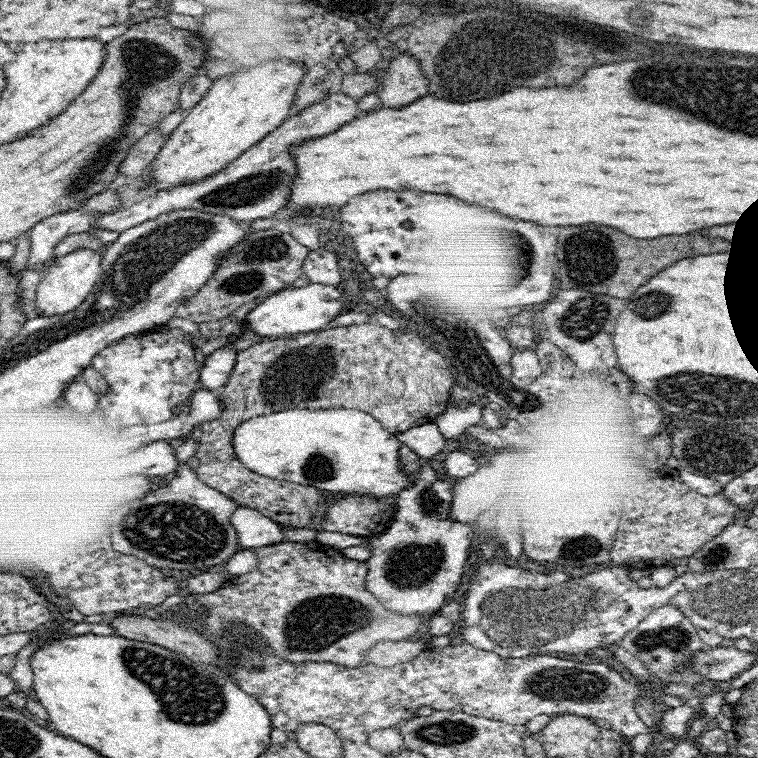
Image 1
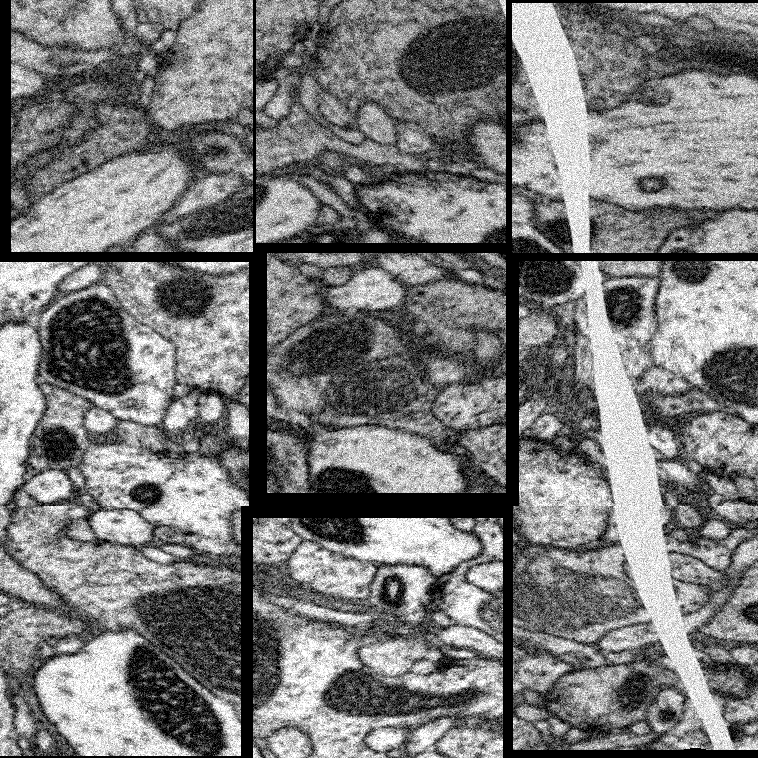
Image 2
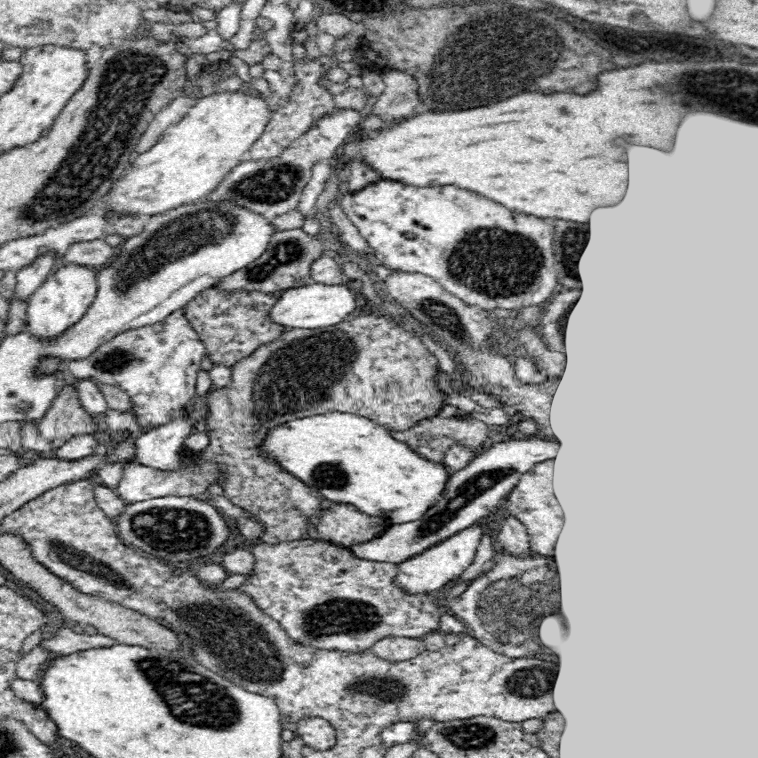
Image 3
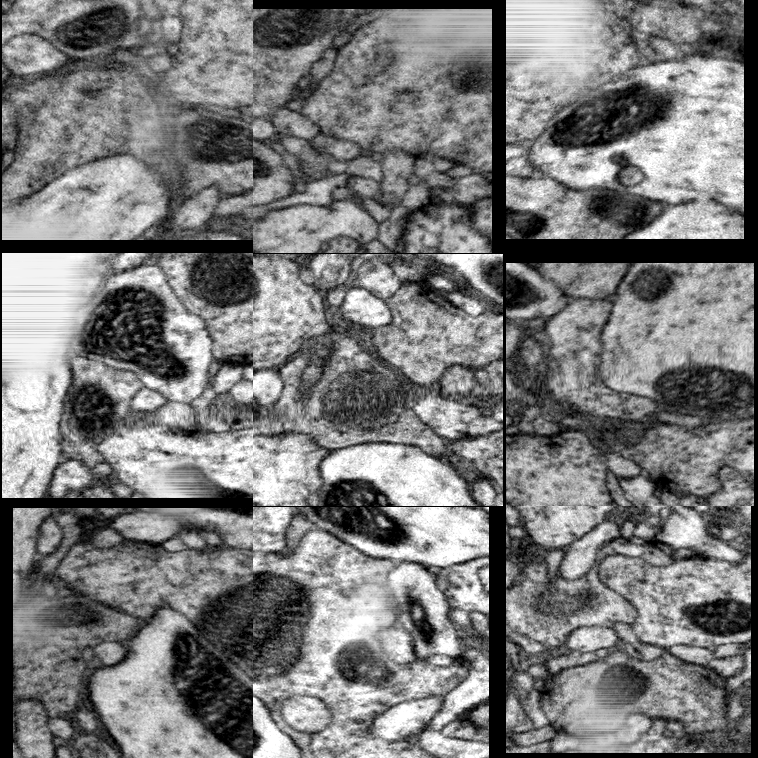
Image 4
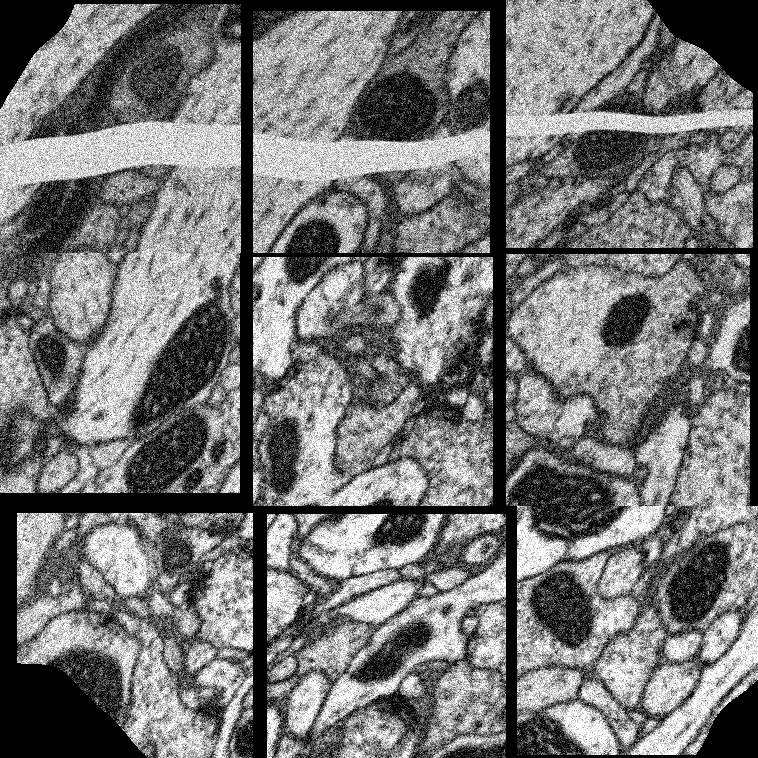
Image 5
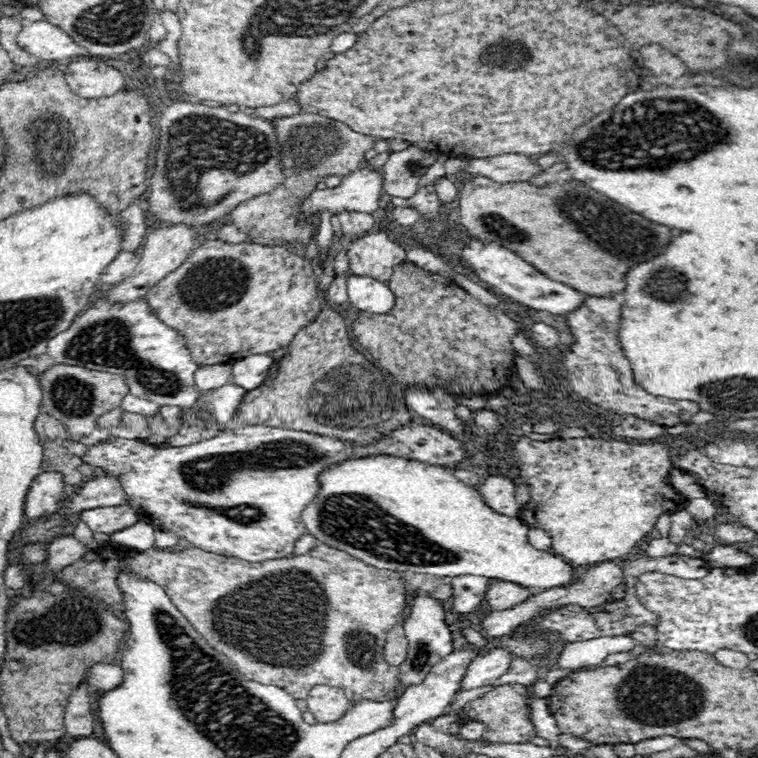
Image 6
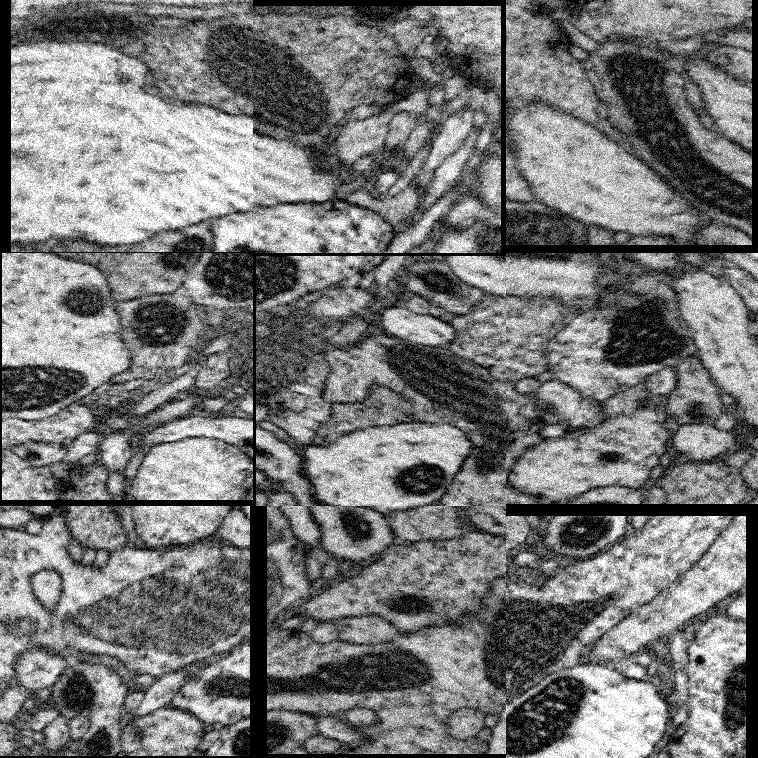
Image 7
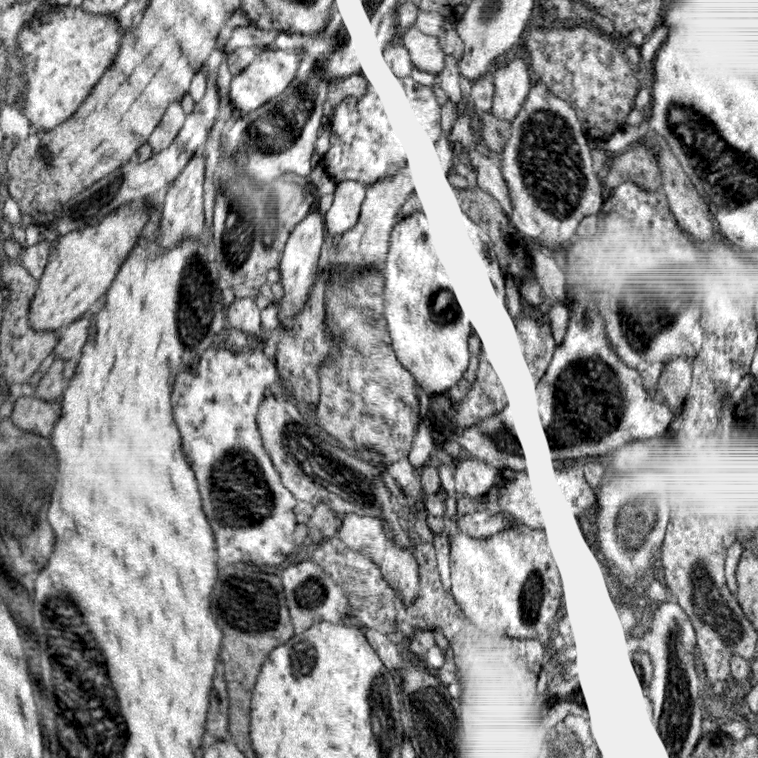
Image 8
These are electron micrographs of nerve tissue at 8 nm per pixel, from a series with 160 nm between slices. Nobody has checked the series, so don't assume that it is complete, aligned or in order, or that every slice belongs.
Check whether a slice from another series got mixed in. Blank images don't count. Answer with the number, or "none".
none

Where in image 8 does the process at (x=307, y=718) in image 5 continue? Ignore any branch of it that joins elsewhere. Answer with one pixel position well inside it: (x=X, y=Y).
(x=512, y=82)

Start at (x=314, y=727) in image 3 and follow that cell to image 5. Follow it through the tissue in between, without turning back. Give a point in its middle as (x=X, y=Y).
(x=669, y=687)

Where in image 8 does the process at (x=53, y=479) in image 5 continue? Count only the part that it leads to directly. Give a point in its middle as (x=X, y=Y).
(x=170, y=126)

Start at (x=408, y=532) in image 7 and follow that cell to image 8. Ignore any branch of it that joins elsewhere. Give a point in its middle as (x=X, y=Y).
(x=531, y=347)

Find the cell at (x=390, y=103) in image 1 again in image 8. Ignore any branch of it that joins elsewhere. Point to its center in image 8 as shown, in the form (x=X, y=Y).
(x=29, y=413)

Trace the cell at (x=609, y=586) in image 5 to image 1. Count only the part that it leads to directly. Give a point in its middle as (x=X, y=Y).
(x=386, y=654)

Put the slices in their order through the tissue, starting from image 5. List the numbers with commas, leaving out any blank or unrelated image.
5, 8, 1, 3, 7, 2, 4, 6

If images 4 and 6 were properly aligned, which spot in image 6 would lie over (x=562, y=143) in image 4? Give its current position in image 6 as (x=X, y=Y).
(x=564, y=160)

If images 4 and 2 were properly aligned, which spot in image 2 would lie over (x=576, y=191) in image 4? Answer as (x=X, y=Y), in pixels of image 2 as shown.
(x=607, y=198)

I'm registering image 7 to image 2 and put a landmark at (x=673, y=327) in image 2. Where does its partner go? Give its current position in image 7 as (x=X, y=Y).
(x=106, y=346)

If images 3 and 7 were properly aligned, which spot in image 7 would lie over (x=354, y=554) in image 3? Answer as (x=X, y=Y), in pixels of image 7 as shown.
(x=420, y=540)

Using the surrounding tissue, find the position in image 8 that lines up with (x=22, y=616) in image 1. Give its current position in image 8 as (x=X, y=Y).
(x=650, y=19)

